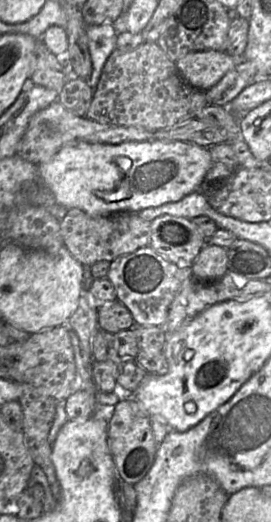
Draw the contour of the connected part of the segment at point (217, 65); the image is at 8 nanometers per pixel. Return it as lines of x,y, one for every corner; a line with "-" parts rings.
204,50
189,52
175,61
180,76
191,86
206,91
215,86
226,73
234,69
243,56

